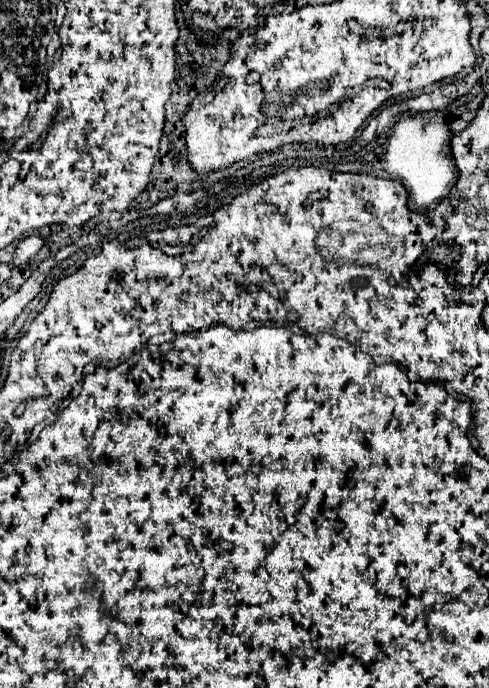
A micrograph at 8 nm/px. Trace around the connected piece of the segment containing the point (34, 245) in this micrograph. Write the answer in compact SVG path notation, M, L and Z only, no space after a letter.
M28 236L26 240L22 240L22 242L16 246L16 252L18 252L18 262L16 262L16 264L26 262L28 258L36 256L38 250L42 248L42 244L44 244L44 238L40 238L40 236Z

